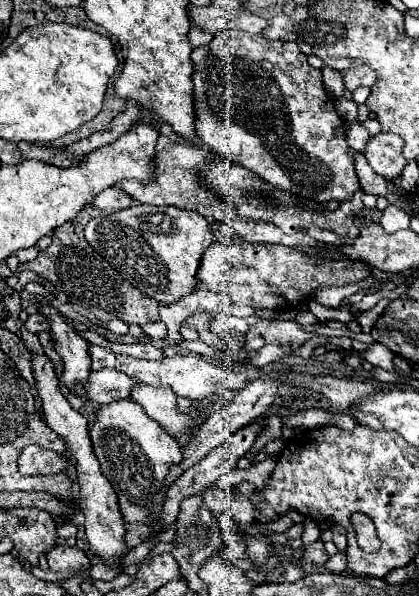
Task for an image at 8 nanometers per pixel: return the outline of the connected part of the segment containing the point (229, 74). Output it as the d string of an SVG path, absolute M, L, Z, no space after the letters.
M222 30L214 36L214 40L208 46L200 46L192 52L192 62L194 62L194 70L196 70L194 78L192 78L194 96L196 96L196 132L206 146L210 146L214 152L222 154L228 160L240 162L244 168L252 170L254 174L258 174L262 180L270 182L272 186L288 190L296 196L304 196L304 200L312 200L316 204L326 204L330 200L344 202L344 200L350 200L360 190L358 176L354 170L354 150L346 142L344 120L338 116L334 102L332 102L332 96L326 92L326 88L322 84L322 72L308 64L306 56L298 50L298 46L294 42L266 40L262 34L248 34L242 30Z

